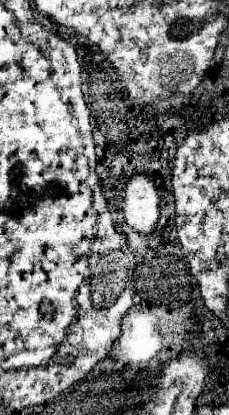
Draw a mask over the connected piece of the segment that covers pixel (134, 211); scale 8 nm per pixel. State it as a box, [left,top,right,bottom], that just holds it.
[123,173,159,233]

